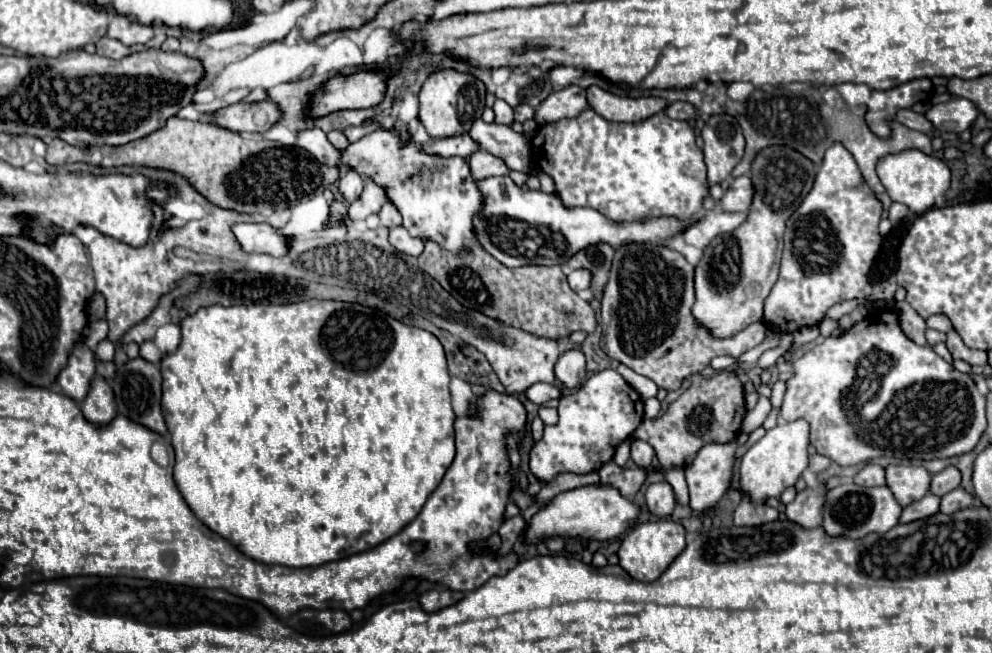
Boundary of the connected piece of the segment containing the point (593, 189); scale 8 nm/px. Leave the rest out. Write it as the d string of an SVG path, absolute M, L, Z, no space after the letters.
M591 108L575 118L561 118L559 122L541 126L531 140L537 168L543 168L557 186L557 194L565 206L587 206L613 222L643 222L643 218L695 218L701 214L703 200L709 196L707 168L703 162L703 150L695 144L695 132L683 120L667 118L665 112L653 114L641 122L609 122L595 114Z

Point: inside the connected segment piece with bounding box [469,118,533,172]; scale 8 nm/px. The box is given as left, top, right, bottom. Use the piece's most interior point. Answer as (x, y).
(512, 148)

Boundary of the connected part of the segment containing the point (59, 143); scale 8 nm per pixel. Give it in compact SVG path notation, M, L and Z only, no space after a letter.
M55 138L47 146L45 160L53 166L63 166L63 164L69 164L69 162L81 162L81 148L75 148L71 144Z

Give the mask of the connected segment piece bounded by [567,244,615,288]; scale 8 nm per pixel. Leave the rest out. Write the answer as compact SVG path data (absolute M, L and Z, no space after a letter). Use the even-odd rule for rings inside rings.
M607 244L587 246L587 250L579 250L567 260L569 268L589 268L593 272L593 288L603 288L607 282L607 274L611 270L615 250Z

